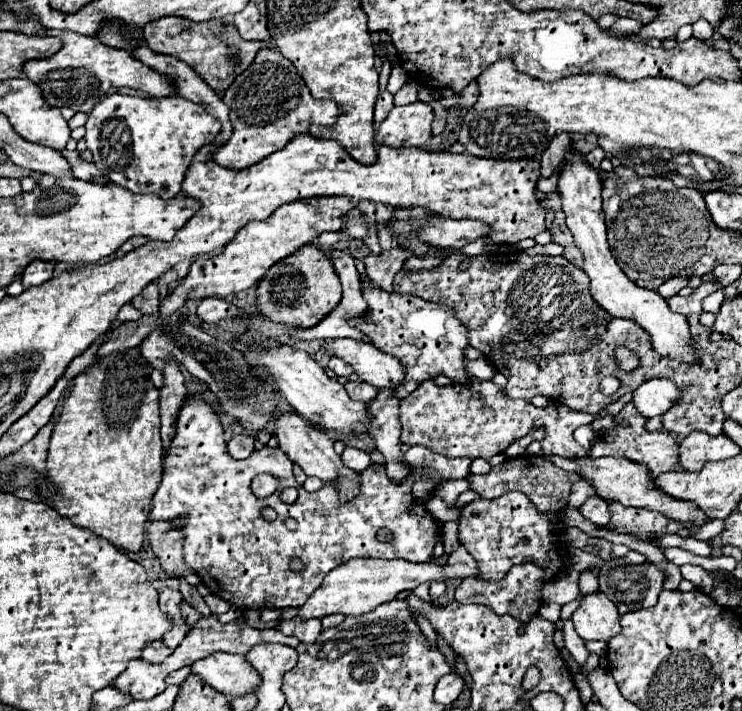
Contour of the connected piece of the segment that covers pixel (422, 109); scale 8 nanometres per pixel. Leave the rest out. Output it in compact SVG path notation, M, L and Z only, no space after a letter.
M415 101L393 107L375 131L375 143L389 147L421 147L431 139L431 121L433 109L427 103Z

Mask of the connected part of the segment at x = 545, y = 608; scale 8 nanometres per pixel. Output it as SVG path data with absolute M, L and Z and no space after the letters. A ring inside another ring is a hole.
M545 603L545 605L541 605L539 613L541 613L543 619L547 619L547 621L551 621L551 623L557 623L557 621L559 621L559 613L561 613L561 605Z

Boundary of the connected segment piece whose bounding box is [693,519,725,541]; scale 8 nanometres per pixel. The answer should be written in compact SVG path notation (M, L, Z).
M717 519L717 521L707 521L705 525L701 525L701 529L693 535L697 539L703 539L703 541L711 541L713 537L717 537L721 533L721 529L725 529L725 521L723 519Z

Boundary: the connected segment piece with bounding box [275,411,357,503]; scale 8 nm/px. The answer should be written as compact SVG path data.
M283 411L275 417L275 437L279 439L279 447L281 451L287 453L287 457L301 465L305 475L315 475L321 481L337 481L339 487L339 497L341 501L349 501L357 495L357 473L353 473L351 469L347 469L341 461L341 457L335 453L333 449L333 441L327 437L325 429L319 429L315 425L311 425L309 421L305 421L301 415L297 415L295 411Z

